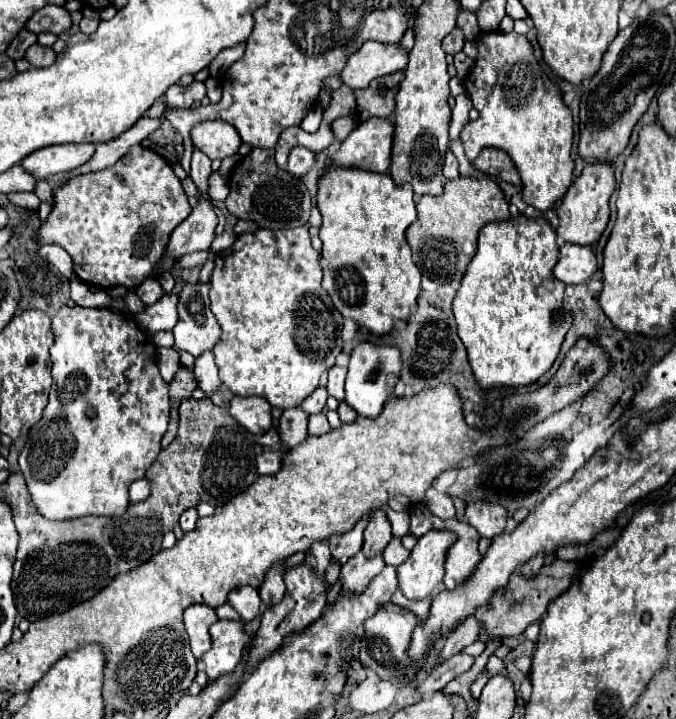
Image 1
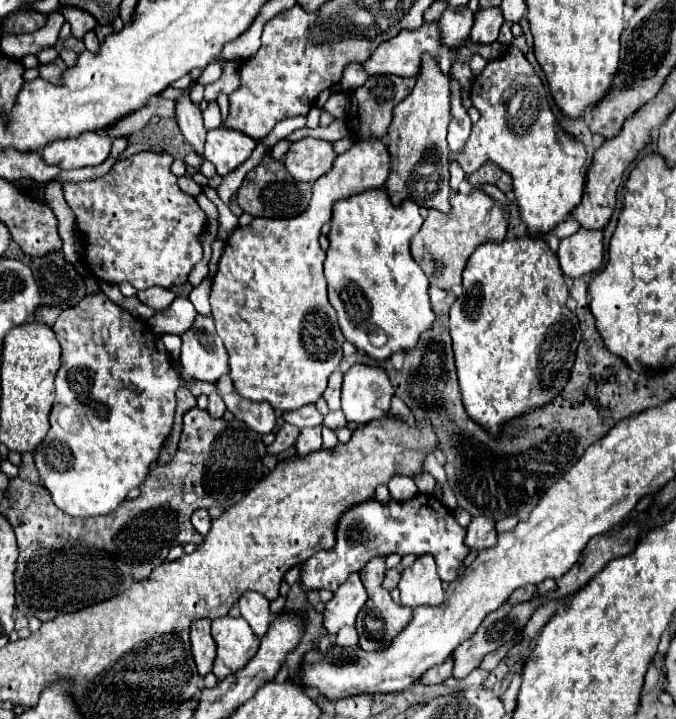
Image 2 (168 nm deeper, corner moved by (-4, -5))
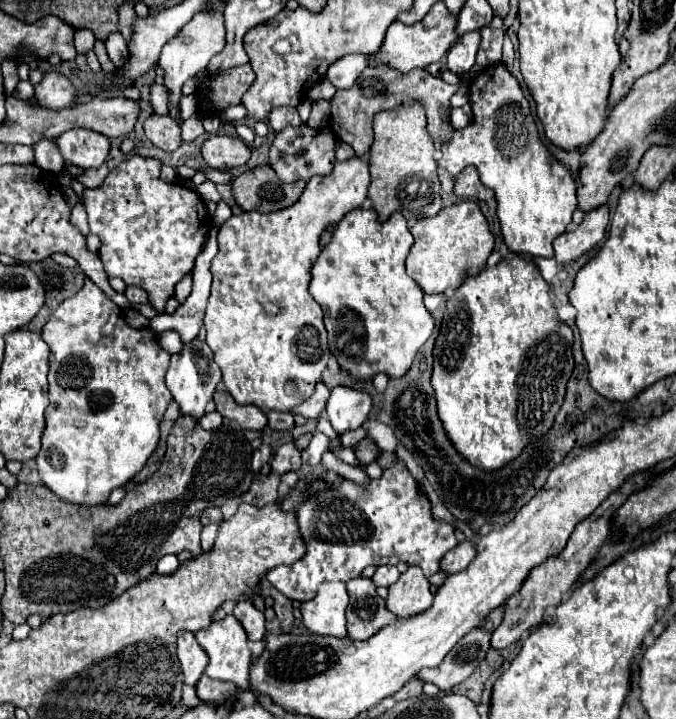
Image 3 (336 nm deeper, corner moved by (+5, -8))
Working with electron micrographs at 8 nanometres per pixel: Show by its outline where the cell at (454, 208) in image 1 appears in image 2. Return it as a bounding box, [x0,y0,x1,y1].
[411,189,507,289]

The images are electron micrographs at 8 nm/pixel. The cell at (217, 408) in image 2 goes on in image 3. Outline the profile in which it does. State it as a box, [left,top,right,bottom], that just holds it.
[200,412,222,430]

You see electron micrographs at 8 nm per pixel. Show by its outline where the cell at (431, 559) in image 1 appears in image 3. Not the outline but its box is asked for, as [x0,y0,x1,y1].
[386,566,434,618]

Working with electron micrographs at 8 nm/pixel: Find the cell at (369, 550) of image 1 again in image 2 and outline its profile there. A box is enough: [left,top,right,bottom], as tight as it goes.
[357,557,411,651]

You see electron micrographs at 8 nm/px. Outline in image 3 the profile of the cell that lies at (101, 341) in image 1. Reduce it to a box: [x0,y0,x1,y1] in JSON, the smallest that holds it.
[36,280,170,504]

